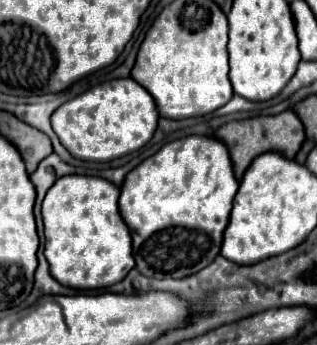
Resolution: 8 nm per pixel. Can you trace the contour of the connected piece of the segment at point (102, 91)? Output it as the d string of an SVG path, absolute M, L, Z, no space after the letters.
M131 77L113 79L91 87L75 99L63 103L53 115L51 125L61 145L83 161L111 161L141 149L157 129L157 107L151 95Z

